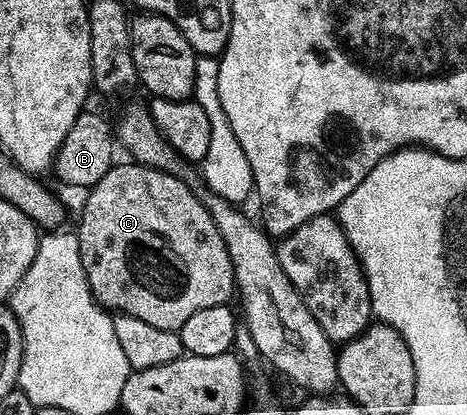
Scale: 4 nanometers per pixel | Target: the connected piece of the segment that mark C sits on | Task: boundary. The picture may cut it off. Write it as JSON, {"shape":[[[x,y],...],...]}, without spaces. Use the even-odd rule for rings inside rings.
{"shape":[[[114,164],[113,168],[107,171],[107,175],[103,175],[103,179],[99,179],[99,183],[95,183],[88,190],[89,198],[86,199],[85,206],[81,209],[81,222],[75,226],[75,232],[79,239],[79,255],[83,259],[83,271],[87,275],[87,283],[91,287],[93,298],[97,300],[102,309],[112,311],[117,315],[126,313],[135,319],[143,319],[143,323],[151,323],[151,327],[180,331],[183,323],[187,323],[187,319],[191,319],[191,315],[195,315],[195,311],[203,311],[203,307],[224,305],[230,300],[229,296],[234,296],[233,264],[229,258],[227,247],[223,243],[223,235],[219,235],[219,227],[215,227],[207,207],[203,207],[203,203],[199,203],[199,199],[188,185],[183,184],[178,177],[172,177],[170,173],[164,173],[146,165],[128,164]]]}

